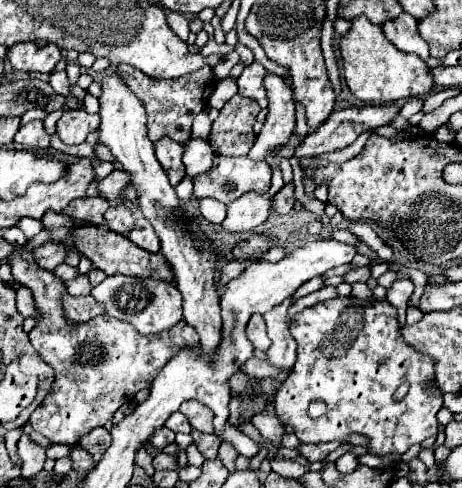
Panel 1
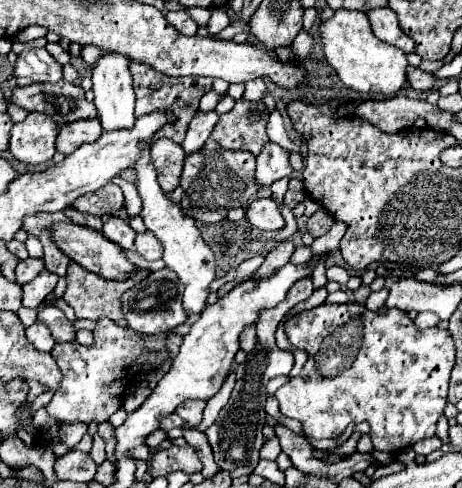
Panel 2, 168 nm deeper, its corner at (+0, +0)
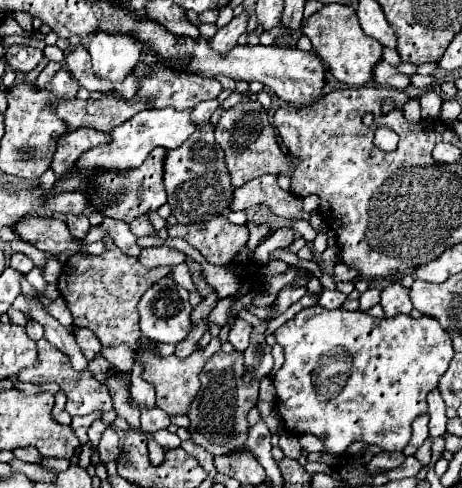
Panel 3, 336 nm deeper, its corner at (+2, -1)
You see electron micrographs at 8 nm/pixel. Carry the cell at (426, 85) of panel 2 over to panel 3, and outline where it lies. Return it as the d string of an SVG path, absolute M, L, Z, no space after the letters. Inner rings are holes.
M380 62L380 64L374 68L374 82L376 82L376 84L382 84L382 86L396 88L396 90L412 88L410 76L400 74L398 68L392 66L392 64L388 64L388 62Z

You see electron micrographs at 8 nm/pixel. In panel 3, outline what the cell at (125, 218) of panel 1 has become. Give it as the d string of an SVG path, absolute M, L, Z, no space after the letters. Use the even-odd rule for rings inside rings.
M106 218L102 224L94 226L88 236L84 238L86 244L90 242L98 242L104 238L112 238L112 242L128 256L138 256L140 254L140 246L136 244L136 236L130 232L128 224L122 220L114 220L114 218Z

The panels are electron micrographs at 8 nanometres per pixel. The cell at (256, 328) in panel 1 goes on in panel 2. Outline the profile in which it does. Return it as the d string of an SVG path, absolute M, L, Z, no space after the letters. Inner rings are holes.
M248 325L240 335L240 349L248 353L248 351L252 351L252 345L256 345L256 327Z

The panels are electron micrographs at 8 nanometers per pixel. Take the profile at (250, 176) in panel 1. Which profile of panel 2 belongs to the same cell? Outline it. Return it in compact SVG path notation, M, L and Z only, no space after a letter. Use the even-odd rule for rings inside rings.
M210 137L200 151L186 155L184 159L184 167L180 175L180 187L184 189L180 207L184 209L184 215L200 223L218 223L226 217L230 209L244 207L258 193L256 181L252 177L254 169L256 169L256 157L252 157L250 153L242 153L242 151L224 151L220 147L216 149L212 147L212 137ZM212 153L218 153L222 163L226 165L224 171L212 171Z

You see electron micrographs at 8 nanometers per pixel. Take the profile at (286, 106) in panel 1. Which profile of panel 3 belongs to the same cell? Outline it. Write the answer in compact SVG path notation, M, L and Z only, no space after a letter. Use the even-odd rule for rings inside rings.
M264 174L262 178L254 178L234 190L232 210L248 210L254 206L268 206L274 214L282 218L304 218L302 200L292 192L284 192L278 186L276 174Z

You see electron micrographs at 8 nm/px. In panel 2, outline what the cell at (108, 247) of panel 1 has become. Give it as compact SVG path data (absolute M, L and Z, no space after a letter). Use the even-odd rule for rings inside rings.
M70 221L68 223L54 223L52 229L52 241L56 243L56 247L68 255L72 261L76 261L78 265L82 265L84 269L104 277L104 279L126 279L128 275L132 275L136 271L136 267L126 259L126 255L120 251L120 247L112 241L108 241L100 231L94 231L94 229L84 229L80 225L72 225Z

